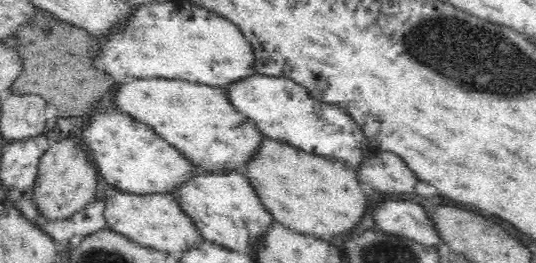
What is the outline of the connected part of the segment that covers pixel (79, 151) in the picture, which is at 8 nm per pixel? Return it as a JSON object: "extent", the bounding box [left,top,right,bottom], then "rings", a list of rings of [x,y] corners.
{"extent":[36,139,98,219],"rings":[[[62,139],[44,153],[38,167],[36,179],[36,202],[46,218],[62,219],[78,213],[95,199],[98,187],[98,166],[89,157],[88,150],[72,139]]]}

